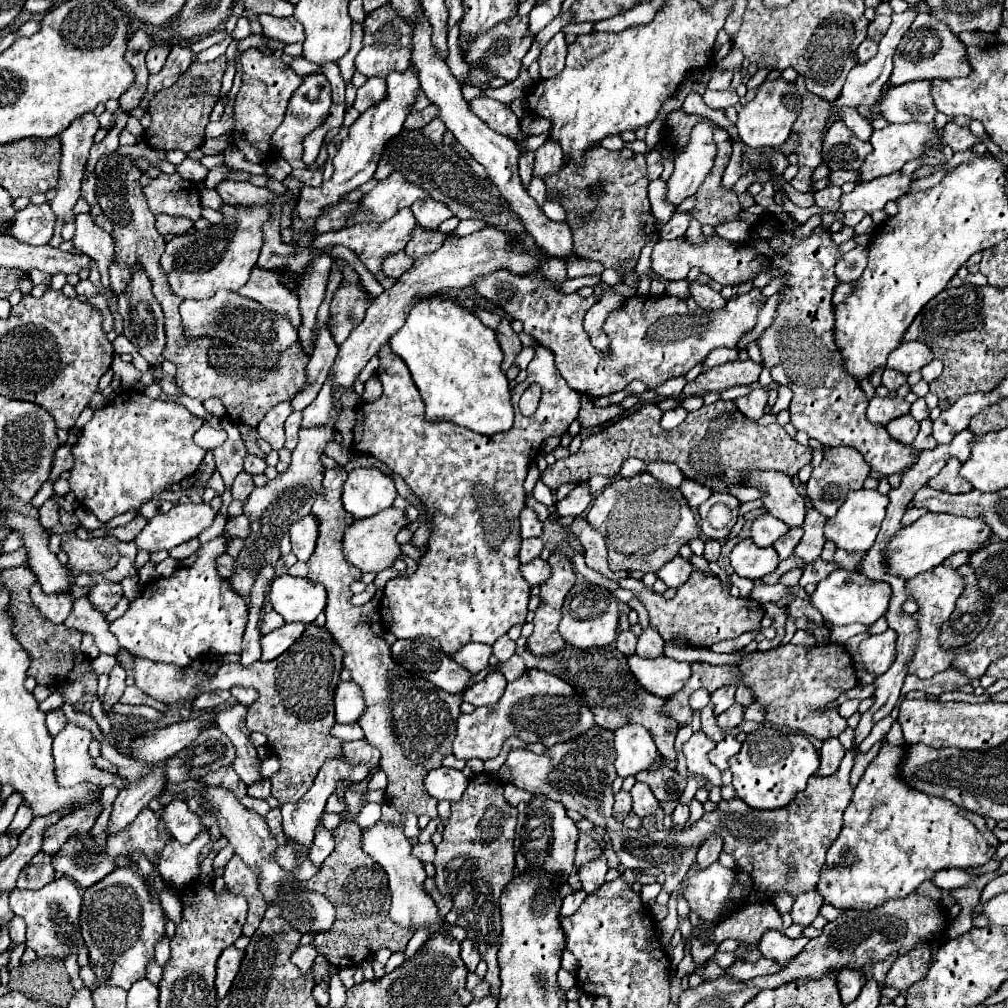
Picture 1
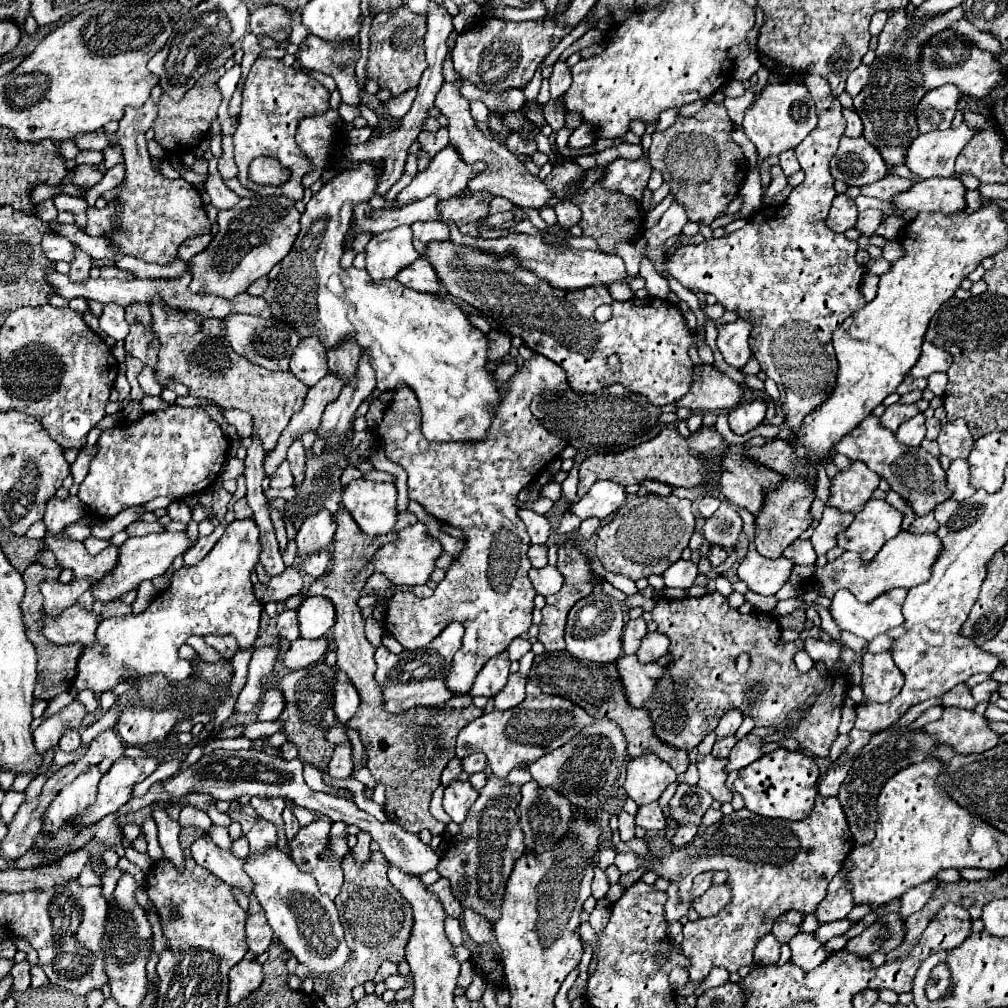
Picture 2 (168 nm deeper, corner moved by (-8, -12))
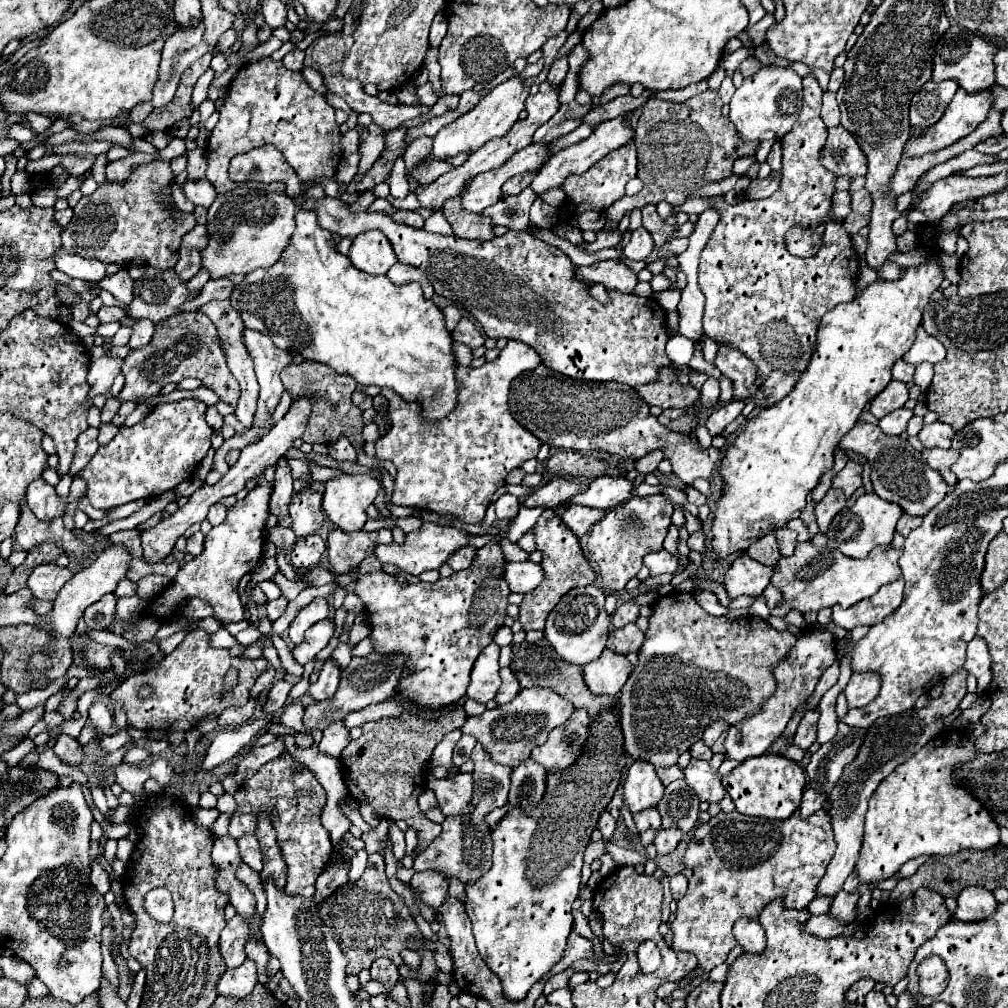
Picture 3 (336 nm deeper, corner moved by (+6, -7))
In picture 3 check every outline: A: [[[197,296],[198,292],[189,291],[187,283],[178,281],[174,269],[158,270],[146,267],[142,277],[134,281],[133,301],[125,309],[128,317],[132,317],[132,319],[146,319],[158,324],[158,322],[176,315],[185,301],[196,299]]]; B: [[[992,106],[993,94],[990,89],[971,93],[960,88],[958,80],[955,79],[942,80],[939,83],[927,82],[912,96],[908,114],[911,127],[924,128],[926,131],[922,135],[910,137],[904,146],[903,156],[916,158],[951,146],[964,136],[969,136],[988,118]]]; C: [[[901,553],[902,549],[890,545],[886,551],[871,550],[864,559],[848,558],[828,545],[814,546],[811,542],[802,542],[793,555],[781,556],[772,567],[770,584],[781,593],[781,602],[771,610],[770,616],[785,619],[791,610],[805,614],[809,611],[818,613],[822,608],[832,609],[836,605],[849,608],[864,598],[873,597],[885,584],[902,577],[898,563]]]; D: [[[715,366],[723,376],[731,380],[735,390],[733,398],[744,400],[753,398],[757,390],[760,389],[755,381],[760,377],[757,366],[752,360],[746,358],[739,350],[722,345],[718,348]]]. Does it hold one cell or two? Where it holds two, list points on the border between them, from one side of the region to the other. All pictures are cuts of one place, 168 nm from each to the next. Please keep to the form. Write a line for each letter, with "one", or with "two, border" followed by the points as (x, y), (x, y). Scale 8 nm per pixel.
A: one
B: two, border (959, 86), (946, 105), (941, 117), (926, 129)
C: one
D: one

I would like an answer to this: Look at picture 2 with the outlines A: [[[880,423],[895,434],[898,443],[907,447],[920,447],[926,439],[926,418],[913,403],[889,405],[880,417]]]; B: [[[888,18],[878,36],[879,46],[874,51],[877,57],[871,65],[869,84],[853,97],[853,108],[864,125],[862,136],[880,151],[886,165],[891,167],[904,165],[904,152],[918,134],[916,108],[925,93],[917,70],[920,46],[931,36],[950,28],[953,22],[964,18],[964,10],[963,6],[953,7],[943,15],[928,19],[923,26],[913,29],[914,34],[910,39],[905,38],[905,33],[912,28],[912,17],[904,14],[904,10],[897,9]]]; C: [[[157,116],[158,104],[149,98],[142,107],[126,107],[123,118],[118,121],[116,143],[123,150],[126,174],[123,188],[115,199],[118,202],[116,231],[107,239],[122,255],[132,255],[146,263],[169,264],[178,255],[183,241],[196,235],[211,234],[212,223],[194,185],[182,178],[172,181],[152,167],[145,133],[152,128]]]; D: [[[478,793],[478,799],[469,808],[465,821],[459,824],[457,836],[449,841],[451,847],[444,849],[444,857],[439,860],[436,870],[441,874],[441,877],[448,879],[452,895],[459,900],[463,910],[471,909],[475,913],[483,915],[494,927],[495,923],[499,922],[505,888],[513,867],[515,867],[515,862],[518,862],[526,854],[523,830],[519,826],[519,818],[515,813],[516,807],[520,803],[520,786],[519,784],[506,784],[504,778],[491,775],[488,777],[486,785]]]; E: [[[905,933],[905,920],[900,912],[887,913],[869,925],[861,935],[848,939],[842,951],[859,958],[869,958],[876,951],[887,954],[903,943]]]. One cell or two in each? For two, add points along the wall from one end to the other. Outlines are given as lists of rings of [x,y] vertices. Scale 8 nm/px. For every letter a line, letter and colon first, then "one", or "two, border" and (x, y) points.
A: two, border (919, 411), (911, 418), (905, 420), (896, 429), (895, 433)
B: one
C: one
D: one
E: one

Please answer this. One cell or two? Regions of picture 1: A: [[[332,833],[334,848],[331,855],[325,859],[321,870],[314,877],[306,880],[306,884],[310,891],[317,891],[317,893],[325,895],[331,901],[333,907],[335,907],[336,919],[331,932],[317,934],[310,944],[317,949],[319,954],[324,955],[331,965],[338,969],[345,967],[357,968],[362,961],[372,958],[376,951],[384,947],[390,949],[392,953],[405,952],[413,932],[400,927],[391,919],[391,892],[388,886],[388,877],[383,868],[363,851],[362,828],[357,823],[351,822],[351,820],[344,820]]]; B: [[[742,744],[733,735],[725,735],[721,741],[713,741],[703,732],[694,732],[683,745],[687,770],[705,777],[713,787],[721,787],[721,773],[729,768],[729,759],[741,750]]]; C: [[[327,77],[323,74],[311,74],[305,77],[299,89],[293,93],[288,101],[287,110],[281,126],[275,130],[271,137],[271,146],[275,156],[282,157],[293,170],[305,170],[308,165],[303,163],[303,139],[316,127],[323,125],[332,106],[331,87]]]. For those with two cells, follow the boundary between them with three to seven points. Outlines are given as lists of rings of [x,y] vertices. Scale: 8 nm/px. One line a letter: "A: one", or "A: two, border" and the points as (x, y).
A: one
B: two, border (716, 742), (707, 754), (707, 758), (722, 771)
C: one

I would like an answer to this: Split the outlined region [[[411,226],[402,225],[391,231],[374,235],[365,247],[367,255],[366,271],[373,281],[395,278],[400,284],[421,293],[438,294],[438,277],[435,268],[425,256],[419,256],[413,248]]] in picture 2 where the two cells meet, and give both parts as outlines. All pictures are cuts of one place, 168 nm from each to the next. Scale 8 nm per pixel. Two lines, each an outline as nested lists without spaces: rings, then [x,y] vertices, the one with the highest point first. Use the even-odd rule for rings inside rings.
[[[408,225],[371,237],[364,250],[367,255],[366,271],[370,278],[377,282],[394,278],[419,258],[412,239],[411,226]]]
[[[419,256],[394,277],[400,284],[421,293],[438,294],[438,277],[435,268],[425,256]]]

